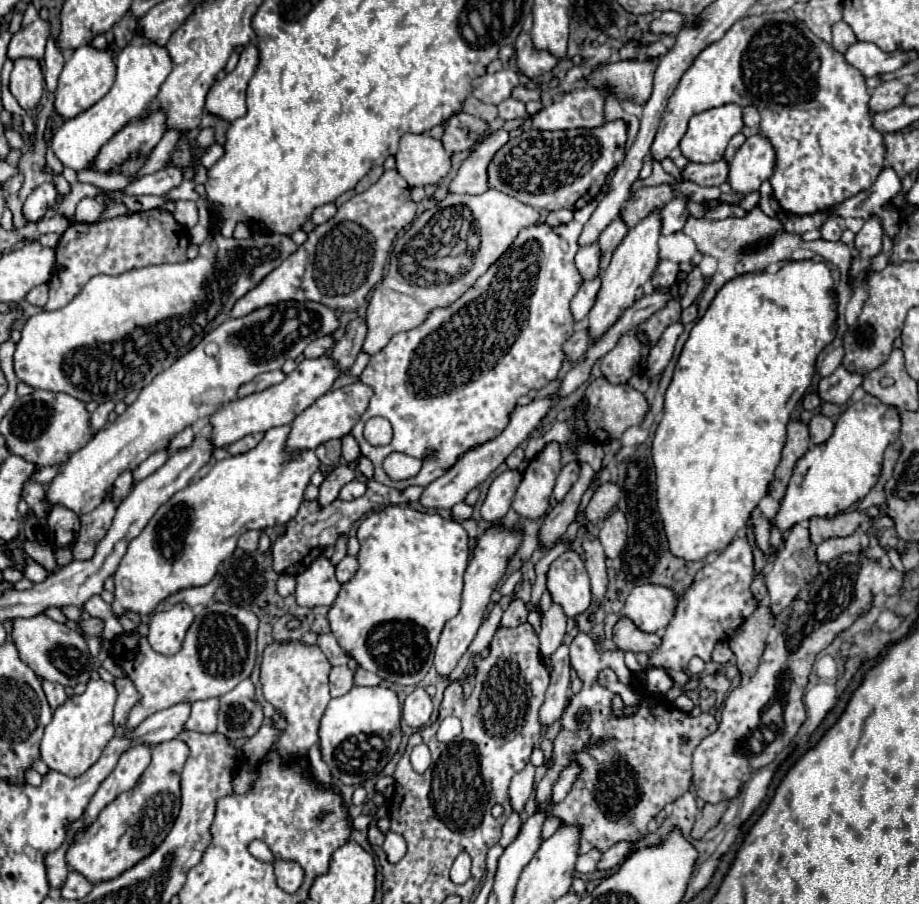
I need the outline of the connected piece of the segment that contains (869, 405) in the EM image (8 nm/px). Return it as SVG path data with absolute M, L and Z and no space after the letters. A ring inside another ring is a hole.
M870 394L848 406L836 422L830 440L810 448L794 468L786 496L780 502L782 506L772 520L782 532L814 516L834 516L860 502L878 480L886 446L894 442L900 432L900 416L896 408L882 404Z

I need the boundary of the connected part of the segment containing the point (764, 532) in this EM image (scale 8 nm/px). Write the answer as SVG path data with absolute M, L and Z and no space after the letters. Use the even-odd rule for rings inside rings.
M764 520L758 526L754 526L754 534L756 534L756 544L760 546L760 550L766 556L776 554L776 548L772 548L772 544L770 544L770 522L768 520Z

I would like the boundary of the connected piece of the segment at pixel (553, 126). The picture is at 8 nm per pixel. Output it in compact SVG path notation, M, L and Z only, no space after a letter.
M576 88L566 92L558 102L542 108L532 116L534 130L568 130L568 128L596 128L604 124L604 98L610 92L598 92L596 88Z

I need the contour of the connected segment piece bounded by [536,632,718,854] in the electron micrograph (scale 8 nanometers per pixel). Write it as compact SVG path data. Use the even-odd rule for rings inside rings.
M580 632L570 644L570 662L582 680L582 690L570 698L562 714L562 730L554 740L552 766L536 786L536 810L550 808L548 816L560 818L566 826L580 828L580 854L590 850L606 852L618 840L636 844L650 834L650 820L666 804L676 802L688 792L692 782L692 752L718 728L718 722L712 714L690 716L664 700L654 704L638 700L638 704L626 706L626 716L610 716L610 700L616 694L598 682L598 674L604 668L612 668L624 686L642 694L642 688L634 684L634 674L624 664L624 652L600 652L592 638ZM590 740L602 740L602 748L590 748ZM566 764L578 764L582 772L568 796L558 804L550 804L550 788L554 788L554 780L558 780Z

